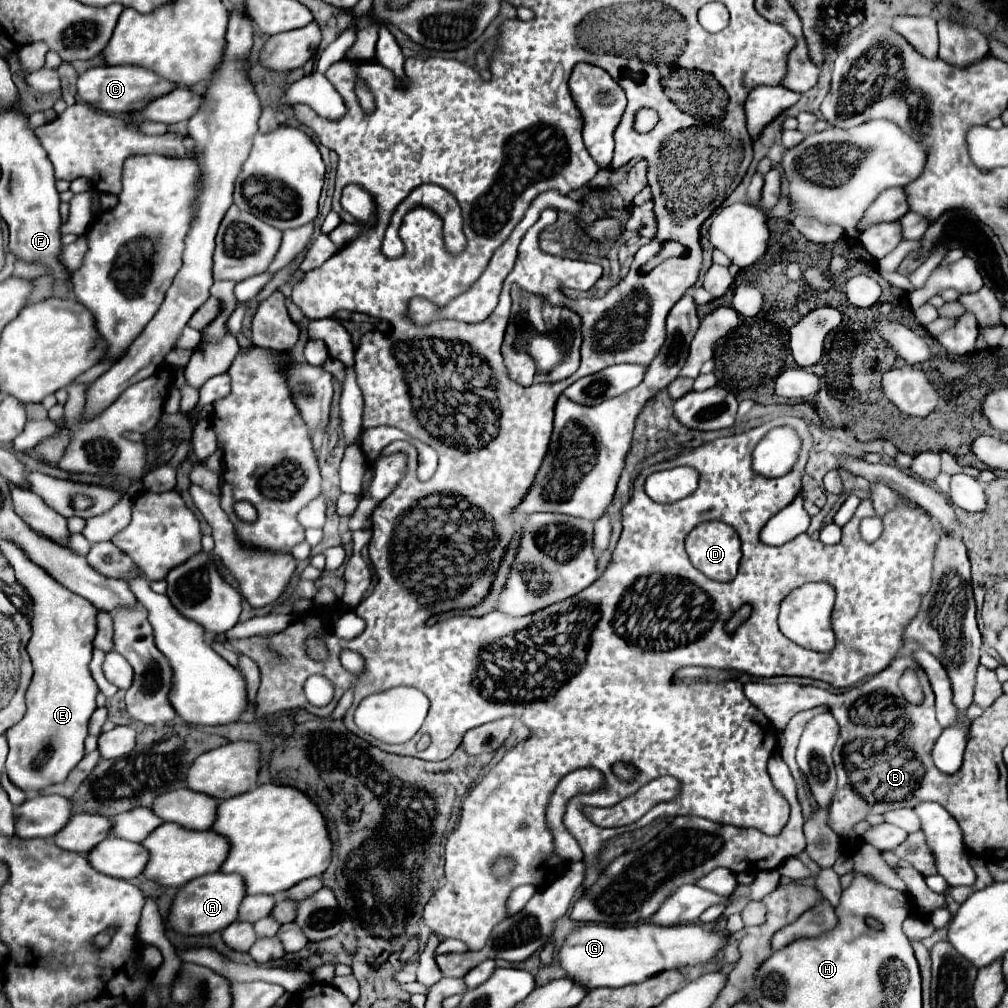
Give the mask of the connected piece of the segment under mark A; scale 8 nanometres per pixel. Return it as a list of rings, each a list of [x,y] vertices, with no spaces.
[[[213,872],[193,878],[175,894],[167,916],[167,928],[183,936],[205,936],[223,930],[225,926],[237,920],[237,908],[243,896],[245,896],[245,886],[239,874]]]

